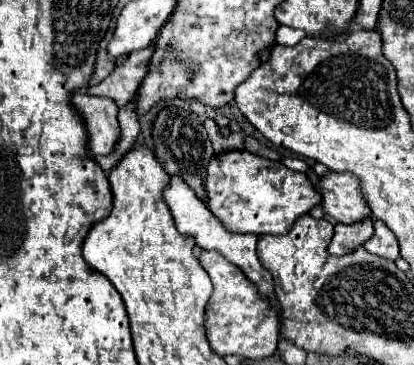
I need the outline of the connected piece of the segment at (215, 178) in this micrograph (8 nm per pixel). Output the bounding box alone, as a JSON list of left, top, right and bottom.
[204,150,320,234]

